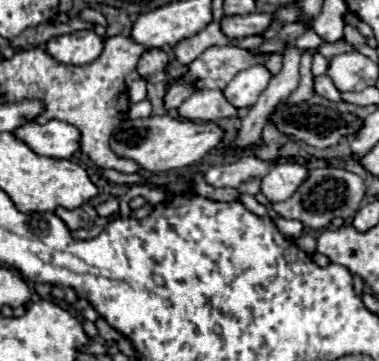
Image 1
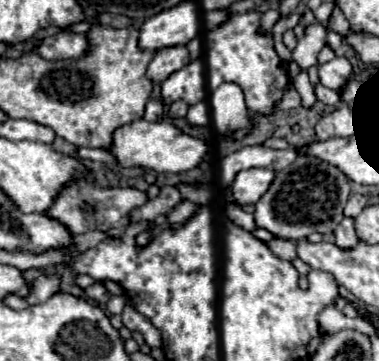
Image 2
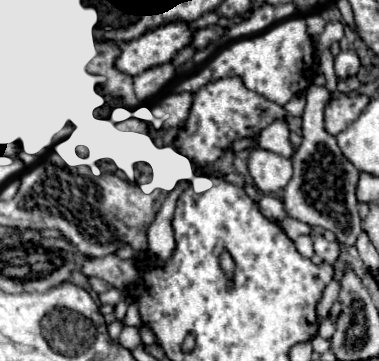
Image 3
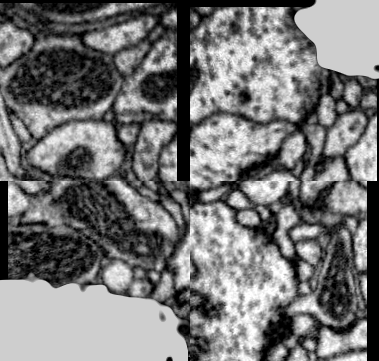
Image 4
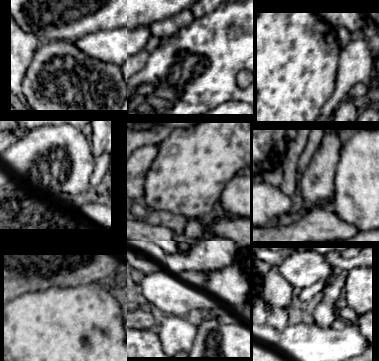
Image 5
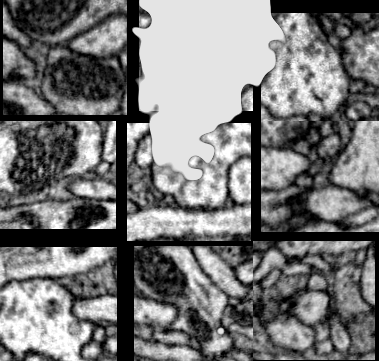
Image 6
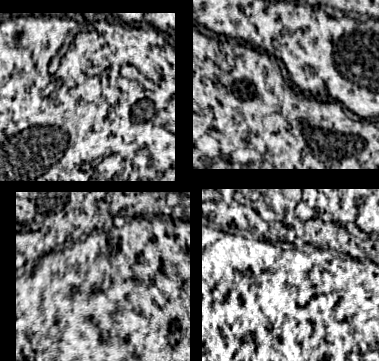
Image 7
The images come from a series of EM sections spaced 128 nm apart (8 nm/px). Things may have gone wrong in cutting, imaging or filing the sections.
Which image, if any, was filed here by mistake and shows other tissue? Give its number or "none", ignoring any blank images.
7

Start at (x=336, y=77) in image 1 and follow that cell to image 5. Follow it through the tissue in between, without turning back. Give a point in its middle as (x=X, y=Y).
(x=345, y=116)

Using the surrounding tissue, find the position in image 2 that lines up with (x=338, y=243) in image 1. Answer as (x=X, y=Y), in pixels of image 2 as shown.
(x=317, y=246)

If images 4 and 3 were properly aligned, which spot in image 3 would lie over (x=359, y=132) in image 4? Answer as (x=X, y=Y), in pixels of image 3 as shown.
(x=352, y=121)

